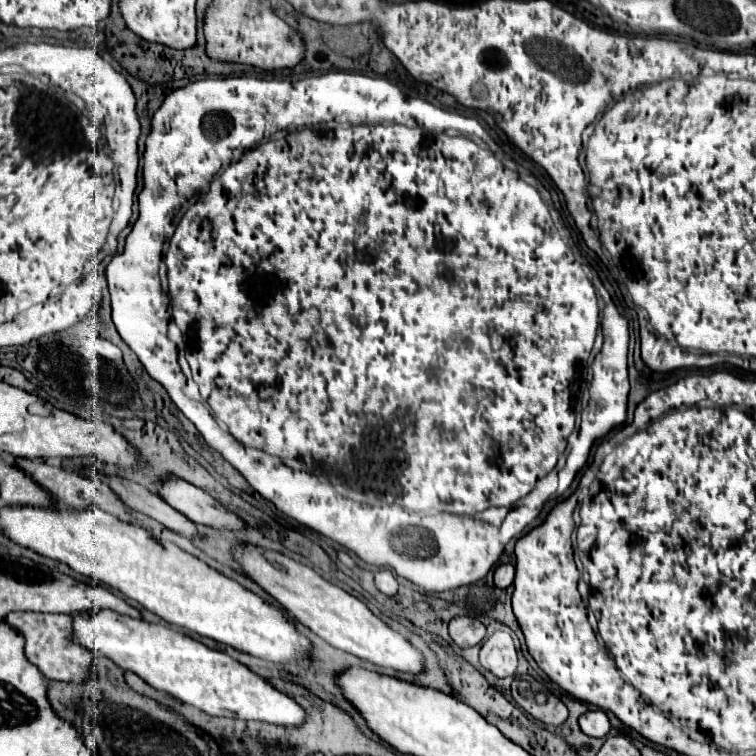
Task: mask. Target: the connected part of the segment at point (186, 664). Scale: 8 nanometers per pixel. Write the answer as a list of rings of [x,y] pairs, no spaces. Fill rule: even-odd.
[[[102,609],[102,611],[88,611],[88,613],[74,615],[74,635],[76,635],[76,641],[80,645],[84,645],[86,649],[90,649],[90,651],[98,649],[100,655],[112,659],[116,665],[120,665],[126,671],[134,671],[138,677],[142,677],[154,689],[164,691],[164,693],[180,699],[182,703],[188,703],[208,715],[232,717],[232,719],[244,719],[244,721],[264,721],[264,723],[282,725],[282,727],[300,727],[308,721],[308,715],[292,697],[274,689],[266,679],[252,673],[246,665],[228,657],[226,653],[208,649],[200,641],[194,641],[174,629],[168,629],[162,625],[152,625],[148,621],[136,621],[130,617],[112,613],[108,609]]]

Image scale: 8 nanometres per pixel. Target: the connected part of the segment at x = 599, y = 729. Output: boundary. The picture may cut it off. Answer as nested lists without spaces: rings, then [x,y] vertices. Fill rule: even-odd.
[[[596,709],[596,711],[588,711],[580,717],[580,729],[590,735],[590,737],[606,737],[612,729],[610,719],[604,711]]]

